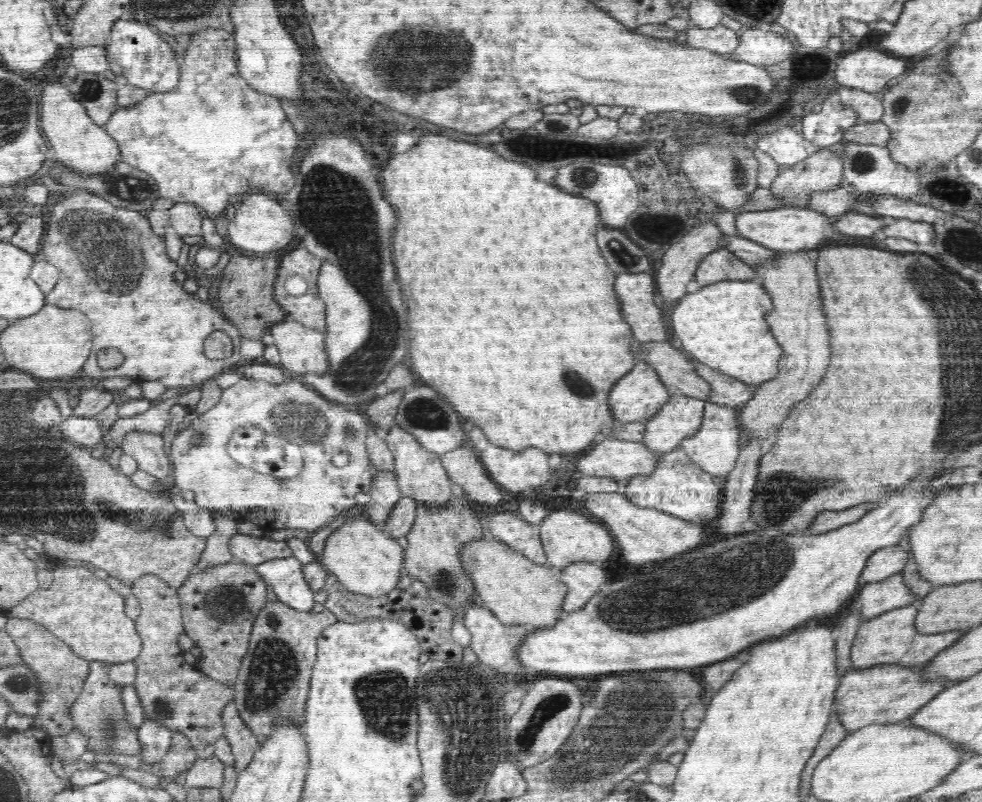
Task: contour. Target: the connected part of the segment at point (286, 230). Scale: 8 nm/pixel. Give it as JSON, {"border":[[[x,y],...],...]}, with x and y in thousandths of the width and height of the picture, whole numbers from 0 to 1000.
{"border":[[[269,241],[253,243],[253,249],[240,262],[239,271],[233,276],[231,282],[231,293],[236,304],[264,318],[267,314],[283,312],[283,309],[289,309],[291,304],[295,304],[299,297],[300,279],[297,279],[297,274],[295,274],[294,261],[287,259],[289,254],[285,254],[285,252],[287,249],[281,249]]]}

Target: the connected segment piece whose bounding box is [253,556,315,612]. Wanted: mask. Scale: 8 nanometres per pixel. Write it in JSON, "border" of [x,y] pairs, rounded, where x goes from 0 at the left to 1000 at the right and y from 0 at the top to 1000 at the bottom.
{"border":[[[301,695],[275,698],[258,709],[287,752],[311,763],[320,757],[320,737],[310,721],[309,703]]]}

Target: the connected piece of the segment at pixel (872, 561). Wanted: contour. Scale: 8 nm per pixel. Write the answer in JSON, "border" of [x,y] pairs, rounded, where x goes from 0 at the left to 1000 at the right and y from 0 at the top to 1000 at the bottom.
{"border":[[[915,680],[894,685],[883,696],[876,726],[881,729],[897,726],[919,712],[927,697],[927,691]]]}

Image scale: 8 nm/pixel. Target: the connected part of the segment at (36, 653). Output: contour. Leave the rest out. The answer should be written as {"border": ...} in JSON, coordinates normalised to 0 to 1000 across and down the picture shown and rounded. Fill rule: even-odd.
{"border":[[[10,771],[6,776],[5,787],[13,796],[16,805],[19,808],[22,823],[26,827],[38,843],[41,854],[41,870],[38,875],[39,885],[36,893],[35,903],[37,908],[43,909],[52,920],[66,916],[76,908],[76,903],[70,892],[75,874],[84,865],[86,853],[90,845],[90,833],[92,824],[81,820],[63,797],[53,791],[46,781],[43,781],[33,773],[24,771]]]}

